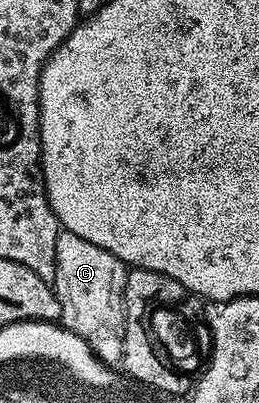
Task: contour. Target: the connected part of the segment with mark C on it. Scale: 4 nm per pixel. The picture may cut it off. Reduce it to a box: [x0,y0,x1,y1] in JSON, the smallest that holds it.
[52,230,127,365]

